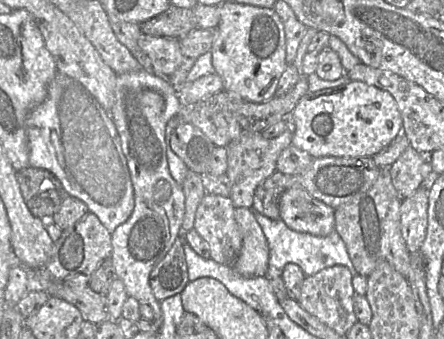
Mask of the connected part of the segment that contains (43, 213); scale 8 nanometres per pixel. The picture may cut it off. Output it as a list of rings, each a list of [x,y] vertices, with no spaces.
[[[27,166],[17,172],[17,179],[28,209],[44,221],[52,218],[68,196],[59,180],[47,170]]]

